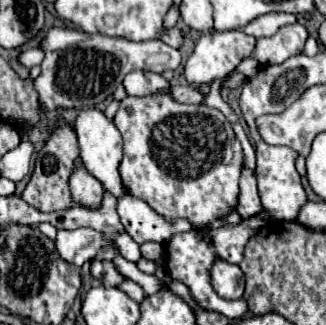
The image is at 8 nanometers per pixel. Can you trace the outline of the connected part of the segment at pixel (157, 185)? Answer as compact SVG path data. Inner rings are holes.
M158 93L122 99L114 125L124 139L120 175L126 191L146 201L166 221L186 219L192 231L210 243L210 223L238 205L238 181L244 167L240 141L224 113L206 105L182 105L170 93Z

